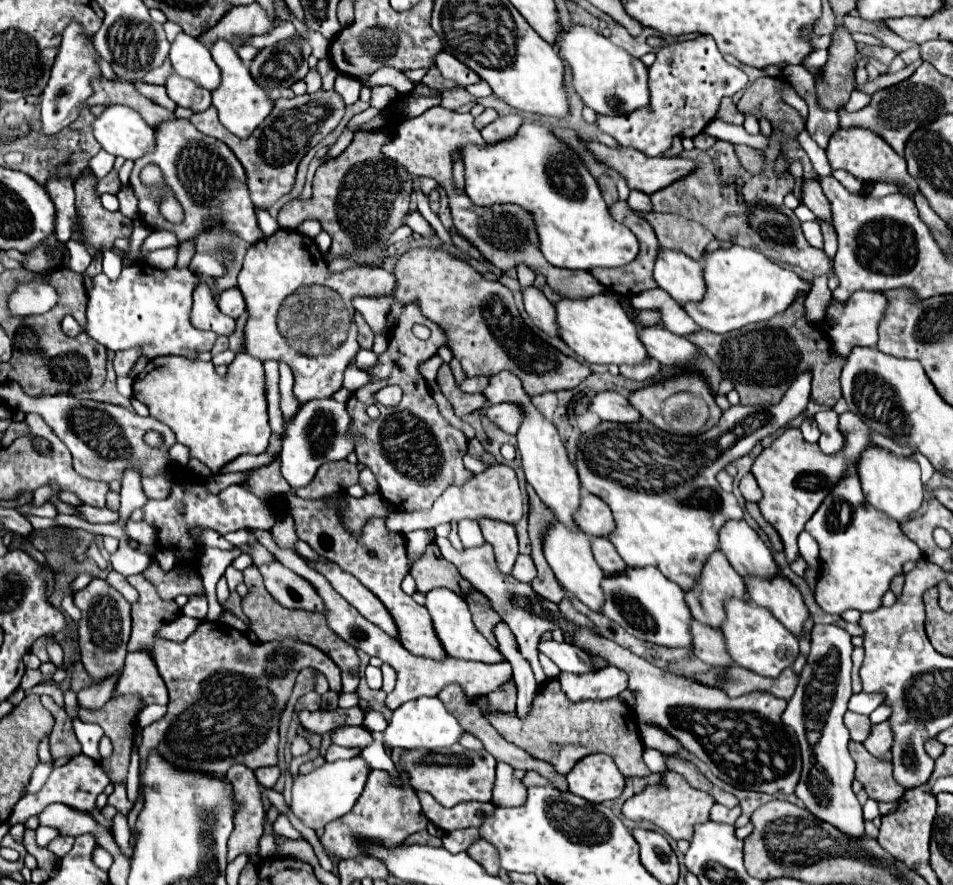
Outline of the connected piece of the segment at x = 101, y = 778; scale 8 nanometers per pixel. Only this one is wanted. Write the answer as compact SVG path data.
M77 755L73 757L71 763L63 765L63 767L55 767L49 775L49 779L45 781L43 789L37 791L37 793L27 793L17 805L15 805L15 811L11 813L11 819L9 823L11 825L17 825L17 823L25 823L31 815L39 815L39 811L43 811L47 805L51 803L63 803L67 807L73 807L73 809L79 809L79 811L85 811L89 813L101 827L105 827L107 831L113 831L113 821L111 819L105 819L101 815L101 811L97 809L95 801L97 801L97 795L103 793L103 789L109 785L109 777L105 775L105 771L101 769L101 765L93 759L87 759L85 755Z

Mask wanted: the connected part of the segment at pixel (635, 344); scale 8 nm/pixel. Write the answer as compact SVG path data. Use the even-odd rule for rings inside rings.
M599 293L589 299L559 299L555 303L557 327L561 339L587 363L643 363L647 359L645 347L639 343L637 325L627 317L623 307L611 293Z

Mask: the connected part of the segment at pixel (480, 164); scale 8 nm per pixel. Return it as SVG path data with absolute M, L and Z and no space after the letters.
M523 123L519 131L503 141L473 145L467 143L461 149L461 161L465 165L465 193L479 207L491 207L495 203L515 203L531 213L537 235L539 251L555 267L567 269L591 269L591 267L625 267L631 263L639 251L635 235L611 219L609 209L603 201L595 177L589 173L585 163L573 149L555 137L549 125Z

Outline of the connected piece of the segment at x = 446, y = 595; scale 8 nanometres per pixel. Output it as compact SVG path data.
M433 589L425 597L427 597L425 607L427 607L429 615L431 615L435 635L437 635L437 639L443 645L447 655L457 657L457 659L467 659L467 661L483 661L483 663L505 661L505 657L497 649L493 649L487 643L487 639L483 639L483 635L479 635L479 631L475 631L469 607L457 593L447 591L447 589Z

